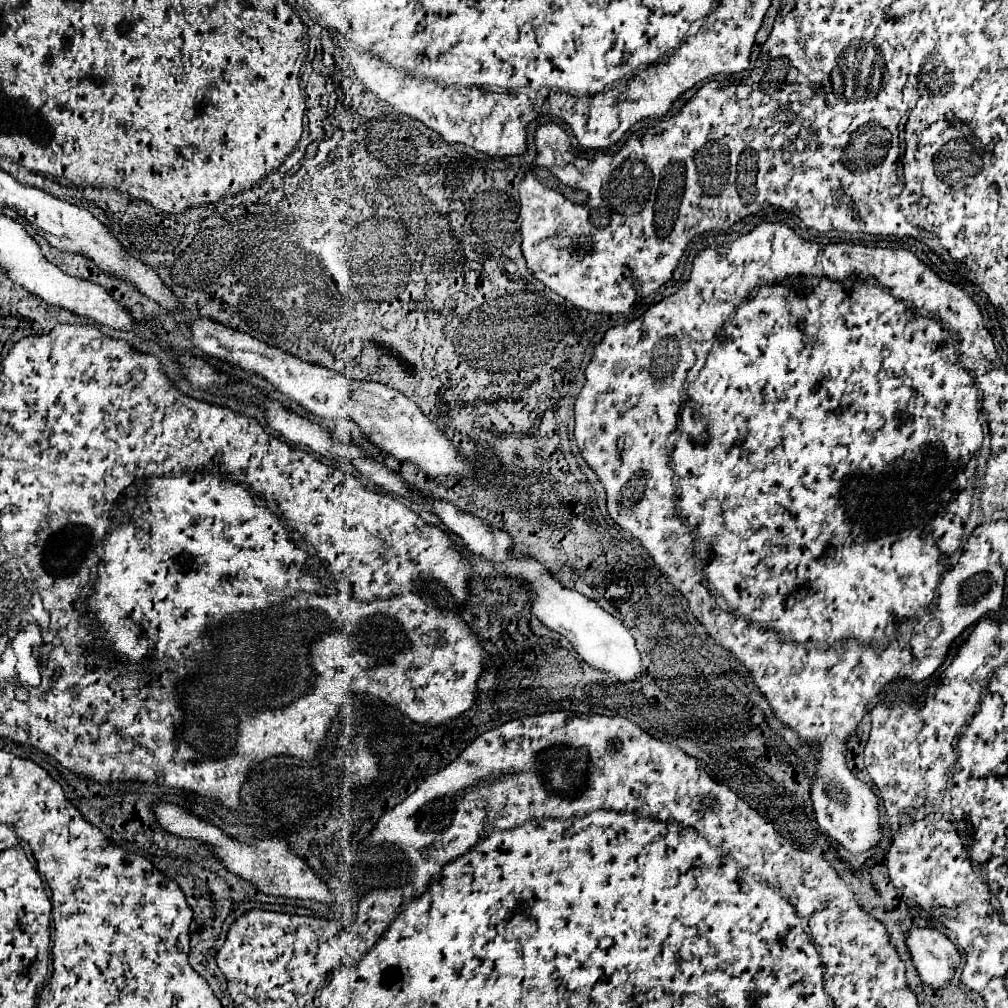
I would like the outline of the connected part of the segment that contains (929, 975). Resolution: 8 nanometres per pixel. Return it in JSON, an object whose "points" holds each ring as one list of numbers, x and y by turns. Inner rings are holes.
{"points":[[911,926,905,944,911,952,919,978,933,988,947,984,947,980,953,976,953,970,959,966,957,948,935,928]]}

